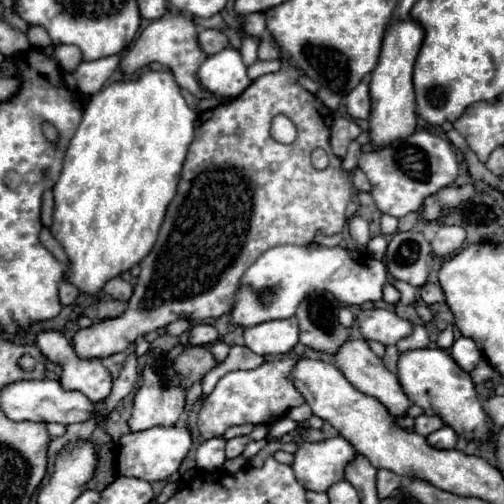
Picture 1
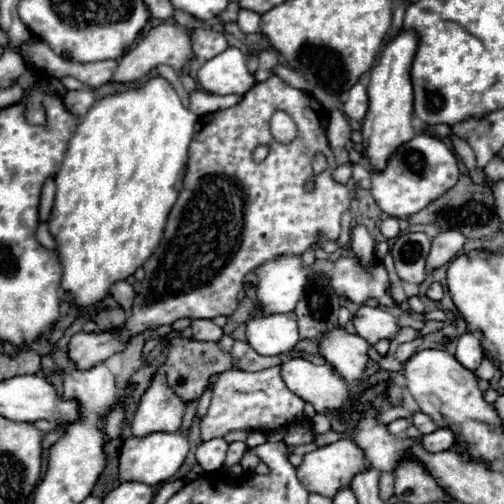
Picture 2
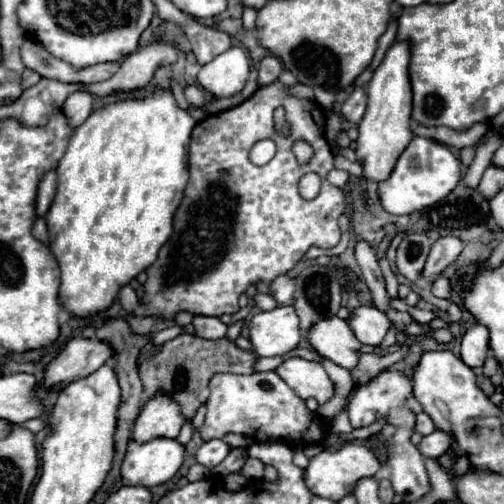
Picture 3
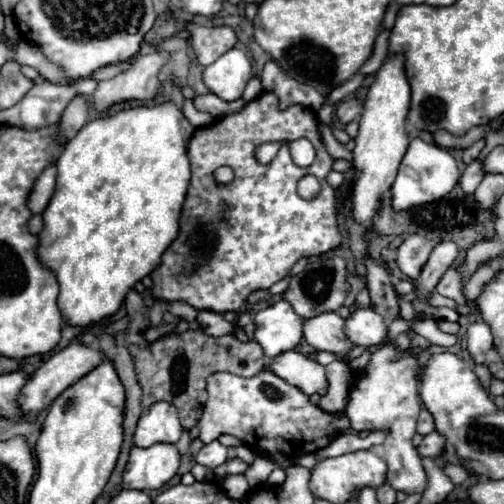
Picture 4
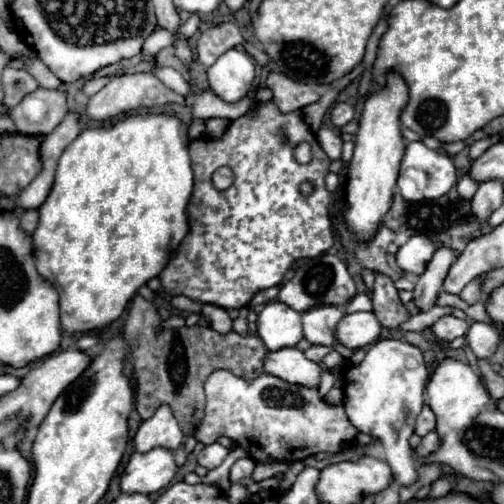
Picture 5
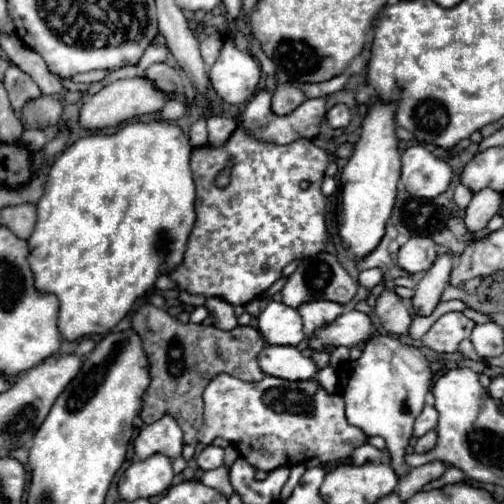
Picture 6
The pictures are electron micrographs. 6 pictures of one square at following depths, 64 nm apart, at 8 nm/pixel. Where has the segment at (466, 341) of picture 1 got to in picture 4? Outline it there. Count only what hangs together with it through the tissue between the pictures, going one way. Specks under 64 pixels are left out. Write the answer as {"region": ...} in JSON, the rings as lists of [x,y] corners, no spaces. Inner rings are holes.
{"region":[[[486,322],[470,324],[470,328],[466,332],[466,340],[468,340],[468,352],[474,356],[476,364],[482,364],[484,352],[494,348],[494,336]]]}

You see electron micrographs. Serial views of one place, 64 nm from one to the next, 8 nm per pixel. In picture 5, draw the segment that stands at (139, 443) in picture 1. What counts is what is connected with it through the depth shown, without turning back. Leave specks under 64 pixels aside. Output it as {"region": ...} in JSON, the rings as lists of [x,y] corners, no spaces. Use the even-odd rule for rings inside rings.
{"region":[[[154,448],[152,452],[134,452],[120,480],[124,494],[154,494],[164,490],[176,474],[174,454],[166,448]]]}

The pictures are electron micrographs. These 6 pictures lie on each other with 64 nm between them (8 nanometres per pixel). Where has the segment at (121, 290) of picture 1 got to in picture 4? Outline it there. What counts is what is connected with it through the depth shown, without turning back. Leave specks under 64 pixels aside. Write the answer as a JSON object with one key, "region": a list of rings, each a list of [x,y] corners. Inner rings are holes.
{"region":[[[130,290],[124,304],[130,318],[130,324],[124,332],[124,346],[130,350],[132,360],[136,364],[136,376],[142,386],[142,412],[148,412],[152,404],[166,400],[178,410],[182,428],[190,430],[192,426],[196,426],[196,422],[202,416],[206,404],[206,378],[212,372],[226,370],[236,376],[250,378],[266,368],[268,360],[260,344],[256,340],[240,342],[234,334],[216,338],[206,334],[202,328],[196,328],[196,330],[186,330],[182,334],[170,332],[158,338],[156,342],[148,342],[144,338],[144,332],[148,330],[150,318],[142,296],[136,290]]]}

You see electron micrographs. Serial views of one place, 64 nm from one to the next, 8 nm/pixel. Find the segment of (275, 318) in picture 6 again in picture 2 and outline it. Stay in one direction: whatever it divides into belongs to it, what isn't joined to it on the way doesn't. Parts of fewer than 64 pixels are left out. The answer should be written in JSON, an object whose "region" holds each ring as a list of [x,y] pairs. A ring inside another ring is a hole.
{"region":[[[258,314],[246,324],[248,344],[262,356],[276,356],[290,352],[300,336],[296,326],[296,314]]]}

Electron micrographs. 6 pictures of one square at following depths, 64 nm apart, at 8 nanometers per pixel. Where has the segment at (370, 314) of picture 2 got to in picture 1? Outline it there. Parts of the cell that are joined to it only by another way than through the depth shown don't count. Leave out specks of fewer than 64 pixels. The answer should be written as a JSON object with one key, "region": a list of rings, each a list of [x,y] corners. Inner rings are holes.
{"region":[[[384,308],[362,310],[356,318],[360,334],[366,340],[378,340],[382,344],[396,344],[398,340],[412,334],[412,324],[398,318],[394,312]]]}

